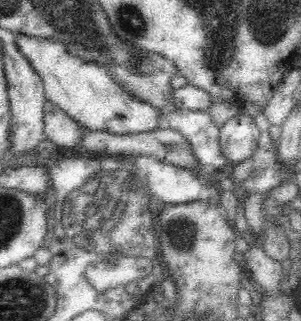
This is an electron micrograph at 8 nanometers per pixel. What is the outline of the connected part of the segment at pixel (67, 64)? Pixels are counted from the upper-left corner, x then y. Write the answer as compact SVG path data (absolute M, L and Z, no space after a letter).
M16 35L21 52L33 63L33 68L44 80L44 93L63 112L89 131L103 131L113 135L140 135L165 128L162 114L150 104L134 99L111 79L106 67L81 61L66 52L65 46L47 39Z

